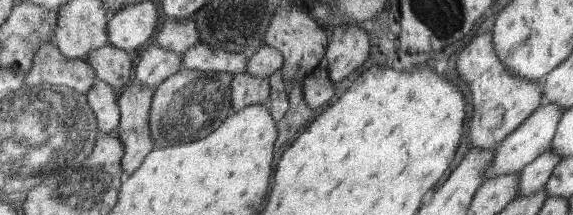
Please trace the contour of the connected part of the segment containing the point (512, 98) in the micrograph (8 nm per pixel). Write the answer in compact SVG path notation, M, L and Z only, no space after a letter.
M486 30L484 36L463 48L458 60L455 60L455 66L460 80L468 86L473 102L473 113L468 122L467 142L470 149L495 148L544 104L543 83L509 72L509 68L497 55L492 30Z

